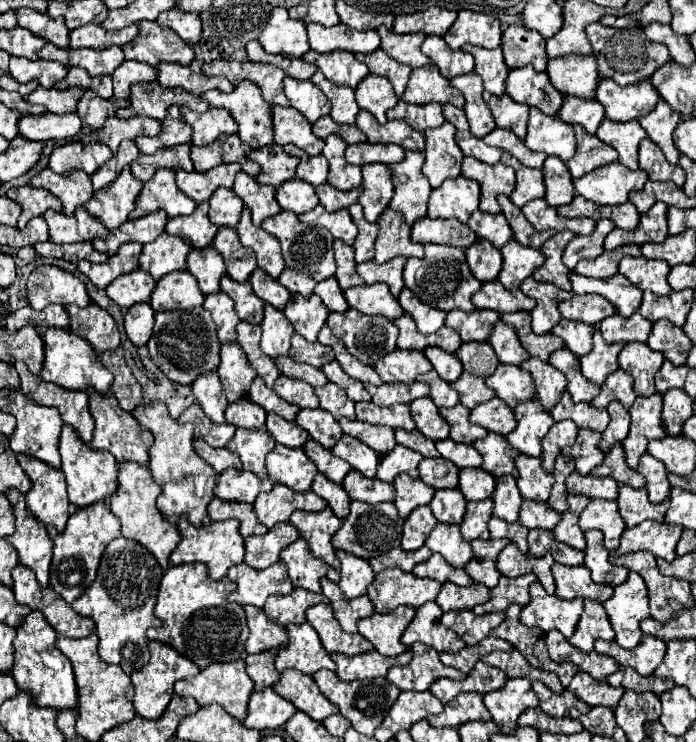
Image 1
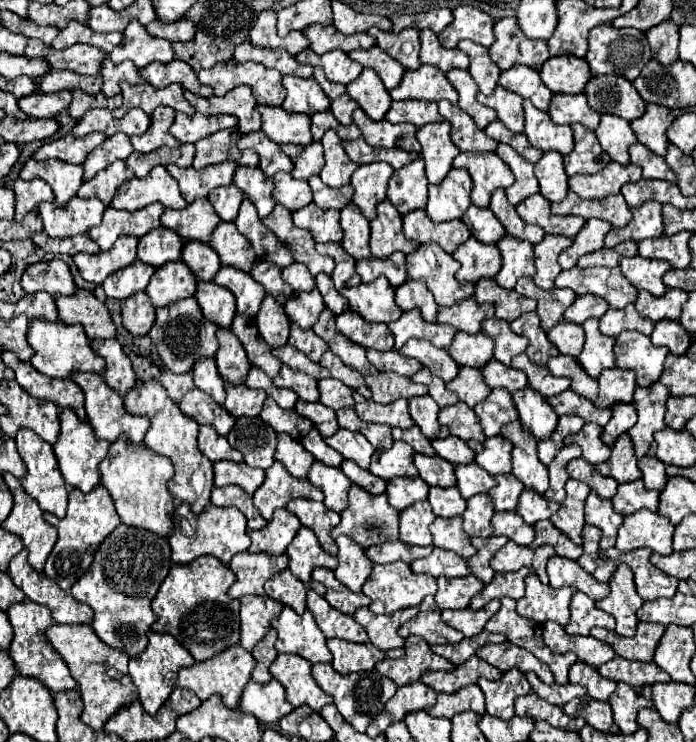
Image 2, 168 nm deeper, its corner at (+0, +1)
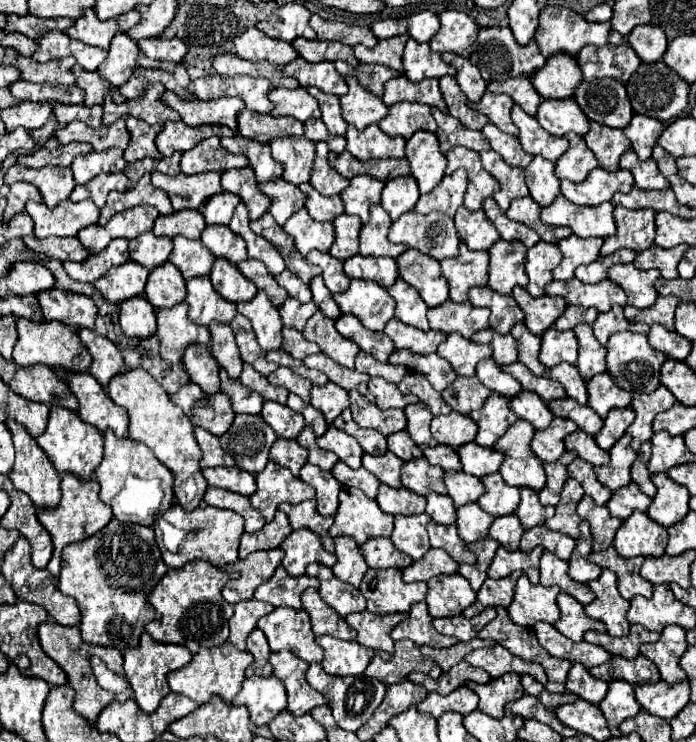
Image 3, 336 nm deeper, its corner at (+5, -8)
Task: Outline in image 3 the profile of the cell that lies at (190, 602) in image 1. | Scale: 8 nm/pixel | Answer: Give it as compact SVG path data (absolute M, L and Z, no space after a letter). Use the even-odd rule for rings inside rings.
M191 560L177 570L169 568L149 594L149 602L153 604L157 616L145 626L145 630L157 642L187 646L191 654L195 654L199 648L221 646L229 638L227 620L233 616L233 606L221 596L221 588L229 580L229 576L229 572L215 568L207 560Z

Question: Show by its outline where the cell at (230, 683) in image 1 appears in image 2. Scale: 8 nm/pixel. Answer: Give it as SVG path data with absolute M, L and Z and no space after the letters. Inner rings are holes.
M234 645L234 647L218 653L216 657L212 657L212 659L208 659L204 663L196 663L192 667L180 669L176 685L180 685L182 689L190 689L202 701L206 701L212 695L220 695L222 703L226 707L238 709L238 703L240 703L238 699L240 699L244 687L248 685L248 681L252 679L252 669L254 669L254 657L248 651L244 651L244 647Z

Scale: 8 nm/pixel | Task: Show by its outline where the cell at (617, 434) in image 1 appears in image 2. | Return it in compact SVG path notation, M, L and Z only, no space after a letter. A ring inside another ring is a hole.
M616 403L612 407L612 419L608 421L608 425L602 429L602 441L612 447L614 441L626 433L632 425L636 423L636 409L632 407L632 403Z

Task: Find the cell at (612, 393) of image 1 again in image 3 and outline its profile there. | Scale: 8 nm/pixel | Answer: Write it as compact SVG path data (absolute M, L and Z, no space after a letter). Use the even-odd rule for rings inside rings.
M607 372L595 374L587 380L587 404L605 418L611 408L625 408L631 406L631 392L621 390Z

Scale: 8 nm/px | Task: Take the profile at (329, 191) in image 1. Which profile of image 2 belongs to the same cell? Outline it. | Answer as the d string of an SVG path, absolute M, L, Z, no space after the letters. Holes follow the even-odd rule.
M312 177L308 183L310 183L312 193L314 193L314 203L322 209L342 209L354 195L352 185L332 189L332 187L326 187L320 177Z

